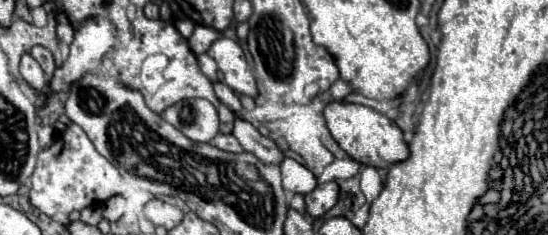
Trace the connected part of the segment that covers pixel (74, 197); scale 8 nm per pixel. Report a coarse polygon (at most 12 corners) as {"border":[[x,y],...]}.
{"border":[[70,124],[40,150],[30,202],[46,216],[100,206],[118,170]]}

